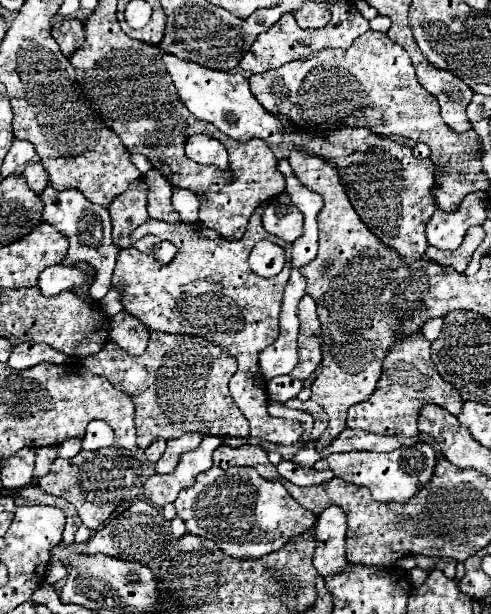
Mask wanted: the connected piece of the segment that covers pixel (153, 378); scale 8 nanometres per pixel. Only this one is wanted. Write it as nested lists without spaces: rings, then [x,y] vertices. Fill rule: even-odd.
[[[150,332],[148,348],[142,356],[128,356],[122,348],[114,342],[108,342],[98,354],[82,358],[82,366],[88,368],[92,374],[108,378],[114,388],[124,390],[132,396],[136,404],[136,430],[138,430],[138,446],[148,448],[156,438],[180,438],[188,432],[198,434],[214,434],[214,436],[246,436],[248,434],[248,420],[244,414],[232,406],[232,396],[228,392],[228,380],[236,372],[236,362],[224,352],[208,344],[208,340],[200,336],[184,336],[184,334],[164,334],[164,332]]]

